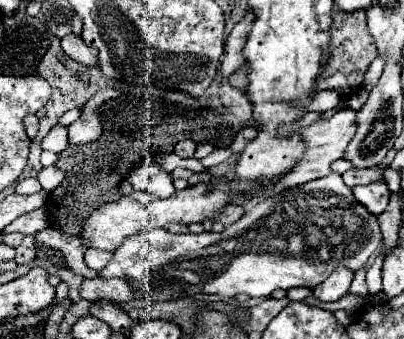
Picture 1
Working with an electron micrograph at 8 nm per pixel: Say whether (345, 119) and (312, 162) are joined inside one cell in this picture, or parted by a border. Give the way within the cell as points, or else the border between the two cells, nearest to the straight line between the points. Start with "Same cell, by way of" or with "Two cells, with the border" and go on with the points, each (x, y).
Same cell, by way of (319, 164)

